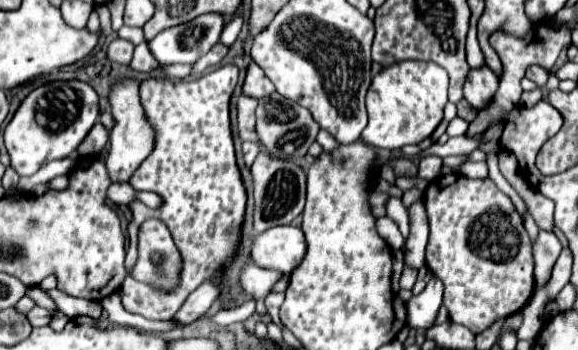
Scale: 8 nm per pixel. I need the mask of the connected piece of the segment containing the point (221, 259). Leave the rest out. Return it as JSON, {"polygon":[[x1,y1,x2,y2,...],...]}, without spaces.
{"polygon":[[224,65,200,79,172,81,172,79,146,79,140,87,140,97,148,119,156,125,156,149,130,177,130,185,136,191,154,191,162,197,158,209,150,209,140,201,130,203,132,221,128,225,128,251,126,267,136,263,138,227,142,221,156,217,162,219,172,231,174,243,182,257,180,283,166,291,154,289,132,277,126,277,120,299,126,311,140,313,153,320,170,320,186,301,186,297,204,281,214,281,220,289,222,303,234,301,232,295,224,295,226,267,232,263,238,245,240,229,246,215,246,187,236,163,232,131,230,131,230,97,238,83,240,69,236,65]]}

